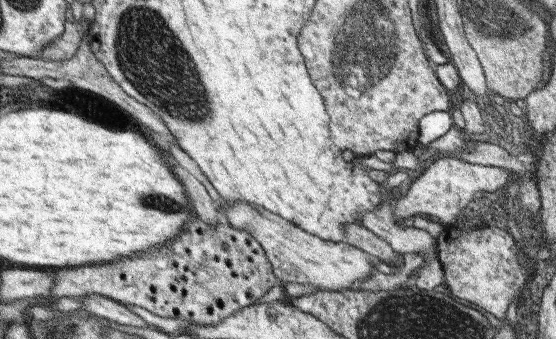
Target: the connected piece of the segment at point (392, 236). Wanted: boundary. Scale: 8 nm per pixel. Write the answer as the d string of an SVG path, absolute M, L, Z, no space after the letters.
M383 201L374 212L364 213L359 225L382 237L399 254L422 254L425 260L437 257L436 238L423 229L404 226L393 218L390 202Z

